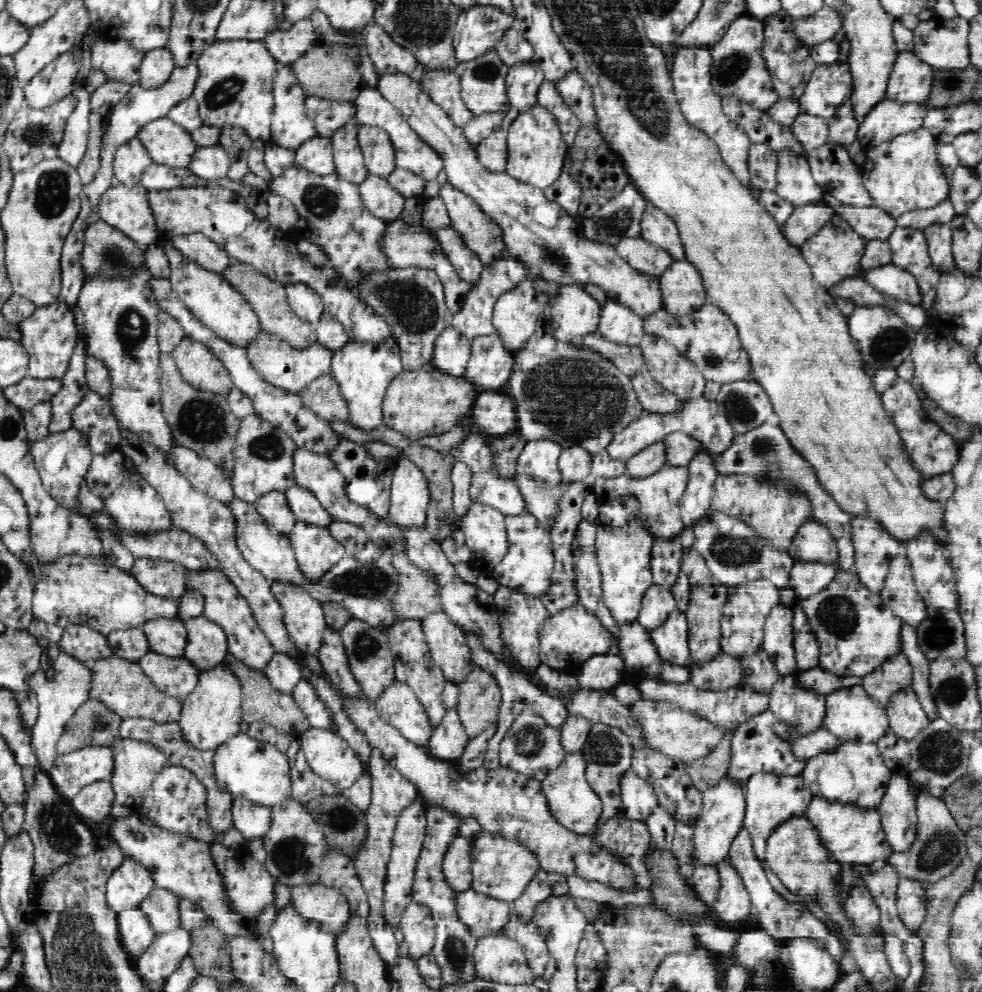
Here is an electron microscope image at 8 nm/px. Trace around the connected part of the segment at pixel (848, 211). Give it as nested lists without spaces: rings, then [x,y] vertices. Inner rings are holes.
[[[852,205],[840,206],[839,216],[857,235],[868,240],[887,240],[896,228],[894,219],[882,209],[874,206],[856,207]]]

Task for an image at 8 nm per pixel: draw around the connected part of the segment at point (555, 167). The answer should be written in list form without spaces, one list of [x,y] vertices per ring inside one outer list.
[[[534,107],[533,111],[519,113],[512,123],[507,134],[507,151],[508,176],[545,192],[562,176],[569,148],[567,142],[563,140],[554,117],[542,107]]]

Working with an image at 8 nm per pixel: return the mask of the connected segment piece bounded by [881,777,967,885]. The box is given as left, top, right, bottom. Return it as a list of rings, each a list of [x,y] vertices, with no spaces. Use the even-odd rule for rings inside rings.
[[[907,778],[907,784],[911,794],[914,795],[917,811],[917,838],[914,848],[908,854],[893,854],[882,861],[882,865],[888,865],[899,876],[907,879],[916,879],[924,885],[936,882],[952,872],[966,856],[966,833],[956,824],[952,812],[948,810],[942,796],[936,796],[930,788],[916,783],[912,778]]]

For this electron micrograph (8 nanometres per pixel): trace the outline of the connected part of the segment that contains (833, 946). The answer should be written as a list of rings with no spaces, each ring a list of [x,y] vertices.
[[[743,826],[742,829],[738,830],[738,835],[734,838],[729,849],[727,862],[740,873],[751,896],[751,904],[756,906],[756,909],[760,911],[760,919],[762,919],[764,931],[771,934],[774,938],[784,941],[795,938],[811,938],[818,941],[822,949],[834,959],[838,970],[840,970],[842,974],[845,973],[843,968],[841,968],[841,960],[845,955],[842,941],[838,937],[830,935],[830,931],[825,924],[816,919],[811,912],[803,912],[803,910],[799,910],[796,905],[788,905],[782,895],[774,891],[768,879],[766,879],[762,865],[760,865],[760,862],[755,858],[751,835],[746,827]]]

